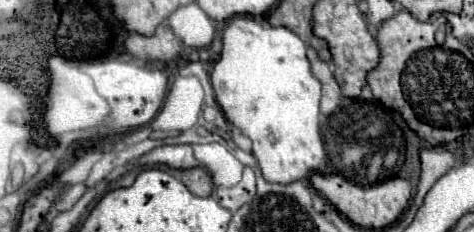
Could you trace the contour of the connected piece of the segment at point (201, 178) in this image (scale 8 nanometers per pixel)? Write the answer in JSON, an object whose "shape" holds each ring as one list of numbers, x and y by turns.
{"shape":[[189,168,189,170,171,170,171,174,175,178,179,178,187,190,191,190,191,194,195,196,211,196,213,192,213,182,211,176,207,174,207,170,203,168]]}

